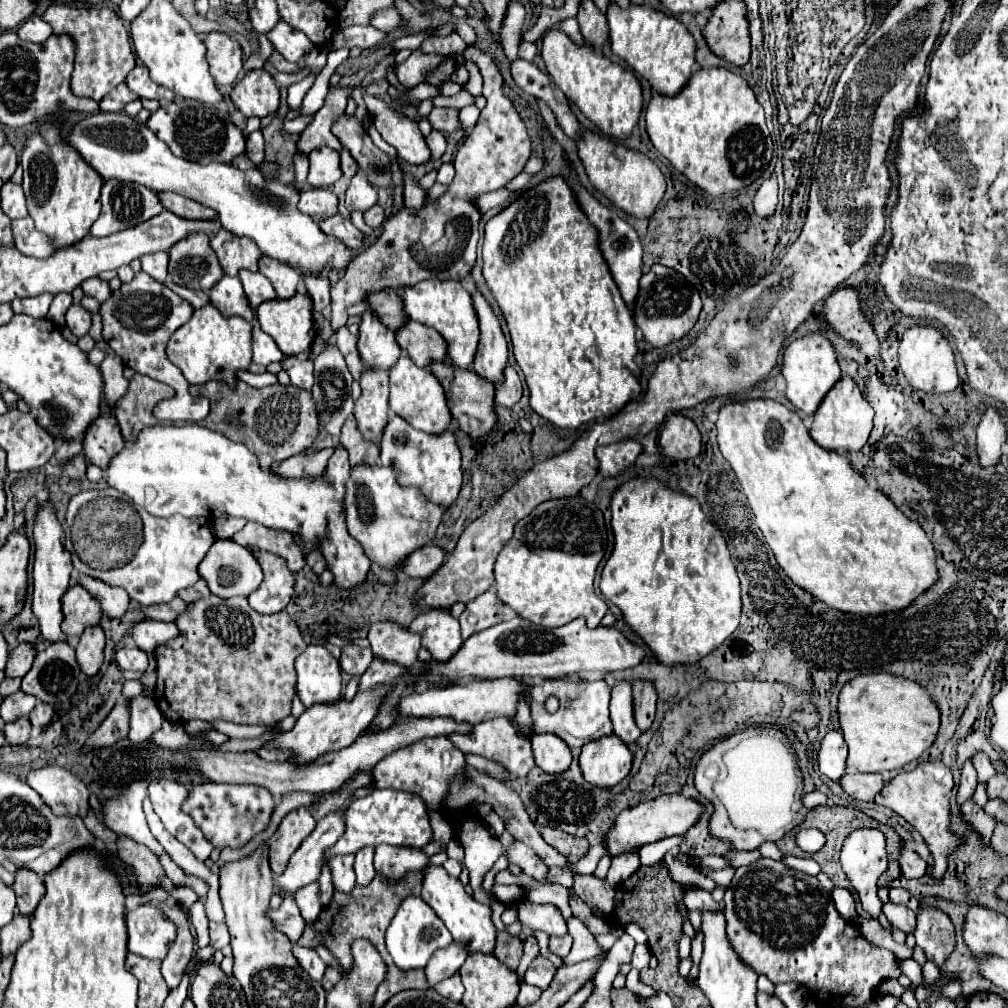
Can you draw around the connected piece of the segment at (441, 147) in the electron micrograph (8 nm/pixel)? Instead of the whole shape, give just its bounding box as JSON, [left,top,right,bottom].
[425,131,445,161]

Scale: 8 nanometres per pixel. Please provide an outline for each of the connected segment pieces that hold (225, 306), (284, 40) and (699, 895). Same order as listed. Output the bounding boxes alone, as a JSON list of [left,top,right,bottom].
[[209,275,255,321],[267,21,313,63],[685,889,721,913]]

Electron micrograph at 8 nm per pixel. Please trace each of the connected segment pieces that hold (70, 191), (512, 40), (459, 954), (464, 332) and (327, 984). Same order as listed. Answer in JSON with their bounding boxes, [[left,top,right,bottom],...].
[[21,123,103,249],[501,1,525,61],[425,943,467,989],[401,279,479,369],[321,967,341,993]]

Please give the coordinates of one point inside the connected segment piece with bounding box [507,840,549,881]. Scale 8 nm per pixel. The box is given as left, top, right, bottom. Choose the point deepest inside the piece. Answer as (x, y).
(524, 856)

